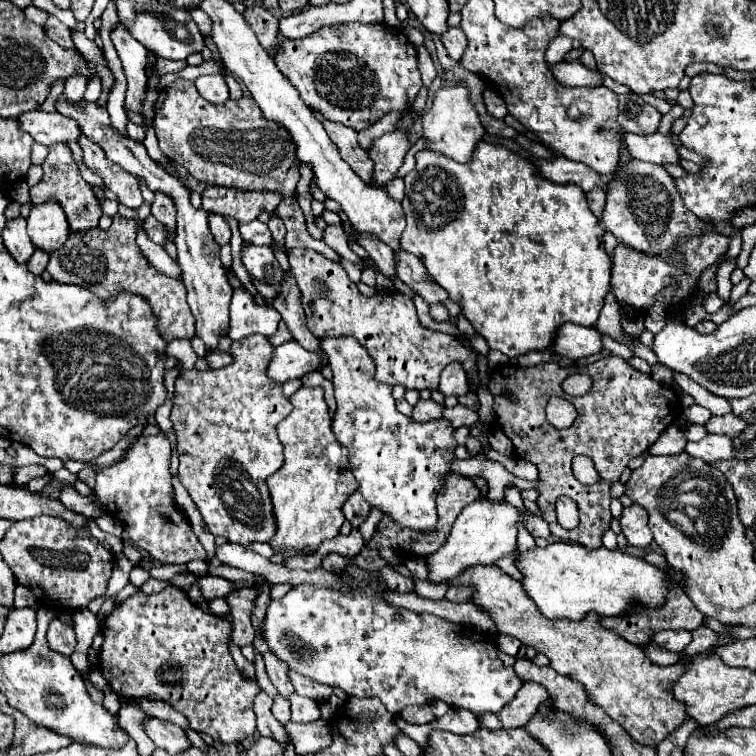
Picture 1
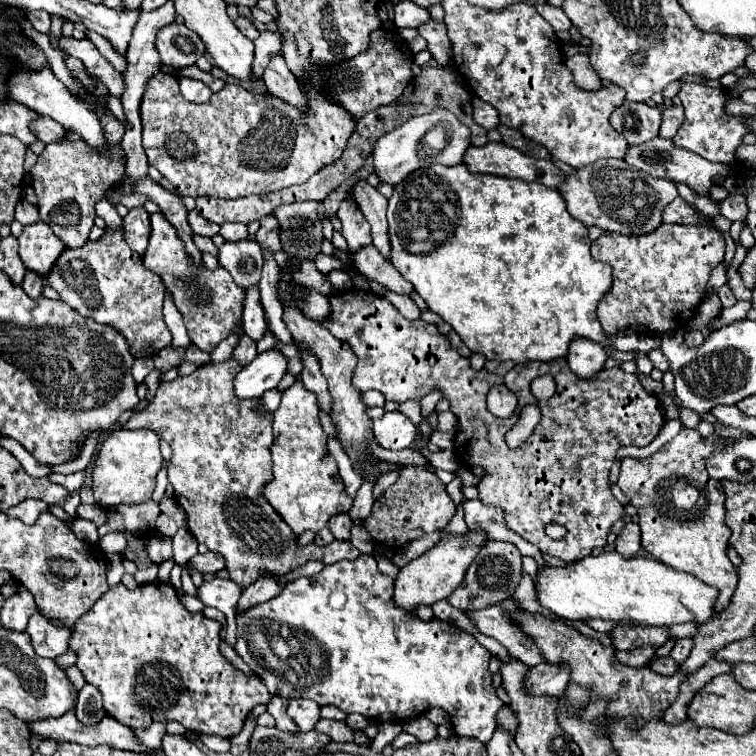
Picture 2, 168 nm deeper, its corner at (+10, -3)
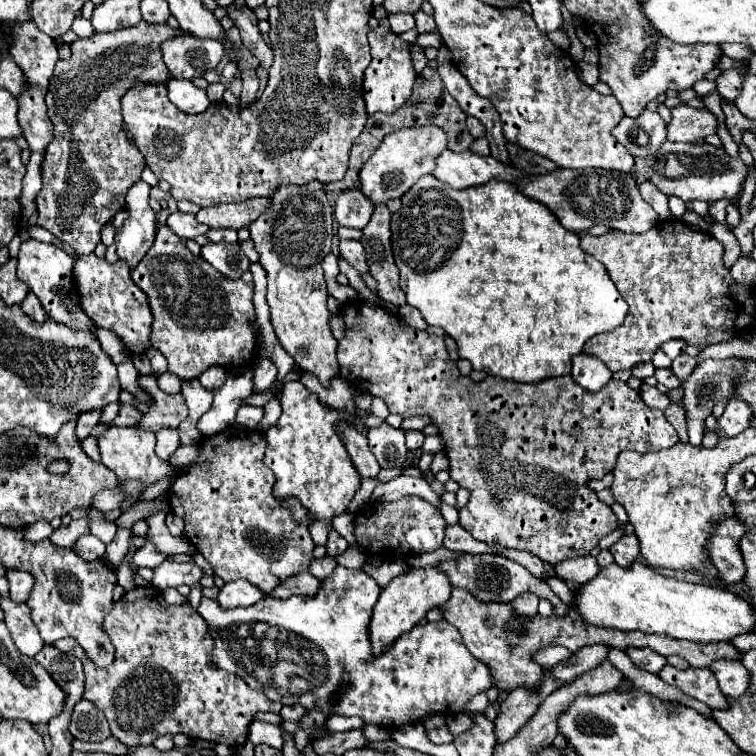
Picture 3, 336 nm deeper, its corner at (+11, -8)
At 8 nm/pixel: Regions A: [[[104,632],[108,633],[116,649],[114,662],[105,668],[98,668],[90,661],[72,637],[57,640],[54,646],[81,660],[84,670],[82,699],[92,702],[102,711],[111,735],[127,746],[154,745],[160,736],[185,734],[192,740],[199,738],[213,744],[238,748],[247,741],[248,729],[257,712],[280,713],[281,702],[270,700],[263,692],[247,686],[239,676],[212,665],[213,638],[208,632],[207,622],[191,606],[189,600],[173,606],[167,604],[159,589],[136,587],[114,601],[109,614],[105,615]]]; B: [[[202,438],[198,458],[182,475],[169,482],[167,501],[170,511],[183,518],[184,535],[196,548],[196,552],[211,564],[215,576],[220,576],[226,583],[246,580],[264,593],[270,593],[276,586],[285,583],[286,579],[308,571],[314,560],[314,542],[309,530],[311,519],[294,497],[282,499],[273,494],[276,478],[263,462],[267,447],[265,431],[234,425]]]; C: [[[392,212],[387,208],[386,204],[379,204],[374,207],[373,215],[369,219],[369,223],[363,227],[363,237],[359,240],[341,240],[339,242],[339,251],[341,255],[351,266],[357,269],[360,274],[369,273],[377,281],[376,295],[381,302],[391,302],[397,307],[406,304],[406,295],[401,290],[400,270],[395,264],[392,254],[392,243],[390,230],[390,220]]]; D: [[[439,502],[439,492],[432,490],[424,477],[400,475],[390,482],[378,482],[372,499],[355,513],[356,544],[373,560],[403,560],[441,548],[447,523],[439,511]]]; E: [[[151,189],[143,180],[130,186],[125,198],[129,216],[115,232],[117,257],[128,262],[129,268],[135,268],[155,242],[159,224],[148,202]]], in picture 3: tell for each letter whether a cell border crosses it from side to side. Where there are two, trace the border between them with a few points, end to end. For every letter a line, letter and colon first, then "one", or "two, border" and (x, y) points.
A: one
B: one
C: two, border (360, 240), (360, 244), (364, 249), (368, 272)
D: two, border (372, 499), (388, 501), (407, 495), (417, 495), (438, 509)
E: one

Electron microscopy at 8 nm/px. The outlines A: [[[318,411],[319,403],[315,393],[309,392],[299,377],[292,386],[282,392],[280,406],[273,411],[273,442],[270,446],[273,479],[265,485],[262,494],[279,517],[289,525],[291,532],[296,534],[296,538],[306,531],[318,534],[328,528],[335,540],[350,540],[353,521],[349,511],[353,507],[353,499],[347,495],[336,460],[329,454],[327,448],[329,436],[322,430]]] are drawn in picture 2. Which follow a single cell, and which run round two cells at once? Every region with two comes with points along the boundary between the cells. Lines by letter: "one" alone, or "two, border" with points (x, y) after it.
A: two, border (348, 513), (344, 512), (333, 515), (327, 521), (327, 527)

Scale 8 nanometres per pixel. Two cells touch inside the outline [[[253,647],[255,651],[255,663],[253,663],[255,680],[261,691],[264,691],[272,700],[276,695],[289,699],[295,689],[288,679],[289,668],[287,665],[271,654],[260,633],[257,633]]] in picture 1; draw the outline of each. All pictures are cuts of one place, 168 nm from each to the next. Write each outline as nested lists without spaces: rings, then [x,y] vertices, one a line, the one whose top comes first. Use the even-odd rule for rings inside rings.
[[[257,633],[253,647],[263,655],[267,675],[272,680],[271,683],[277,688],[279,697],[289,699],[295,689],[288,679],[289,668],[287,665],[275,658],[274,654],[271,654],[260,633]]]
[[[257,650],[255,651],[255,680],[258,682],[258,685],[261,688],[261,691],[264,691],[272,700],[278,695],[278,690],[274,686],[274,684],[271,683],[272,680],[270,680],[269,676],[267,675],[266,671],[266,665],[263,662],[264,658],[263,655]]]

